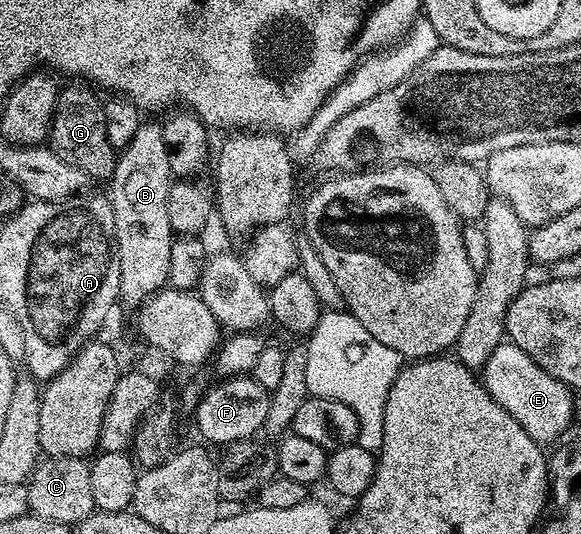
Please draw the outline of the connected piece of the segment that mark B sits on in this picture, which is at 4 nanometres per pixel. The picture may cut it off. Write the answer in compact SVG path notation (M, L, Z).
M140 122L133 141L118 152L115 171L109 180L115 240L121 261L119 299L122 302L142 305L168 286L169 249L173 238L168 212L172 182L162 126L158 122Z

